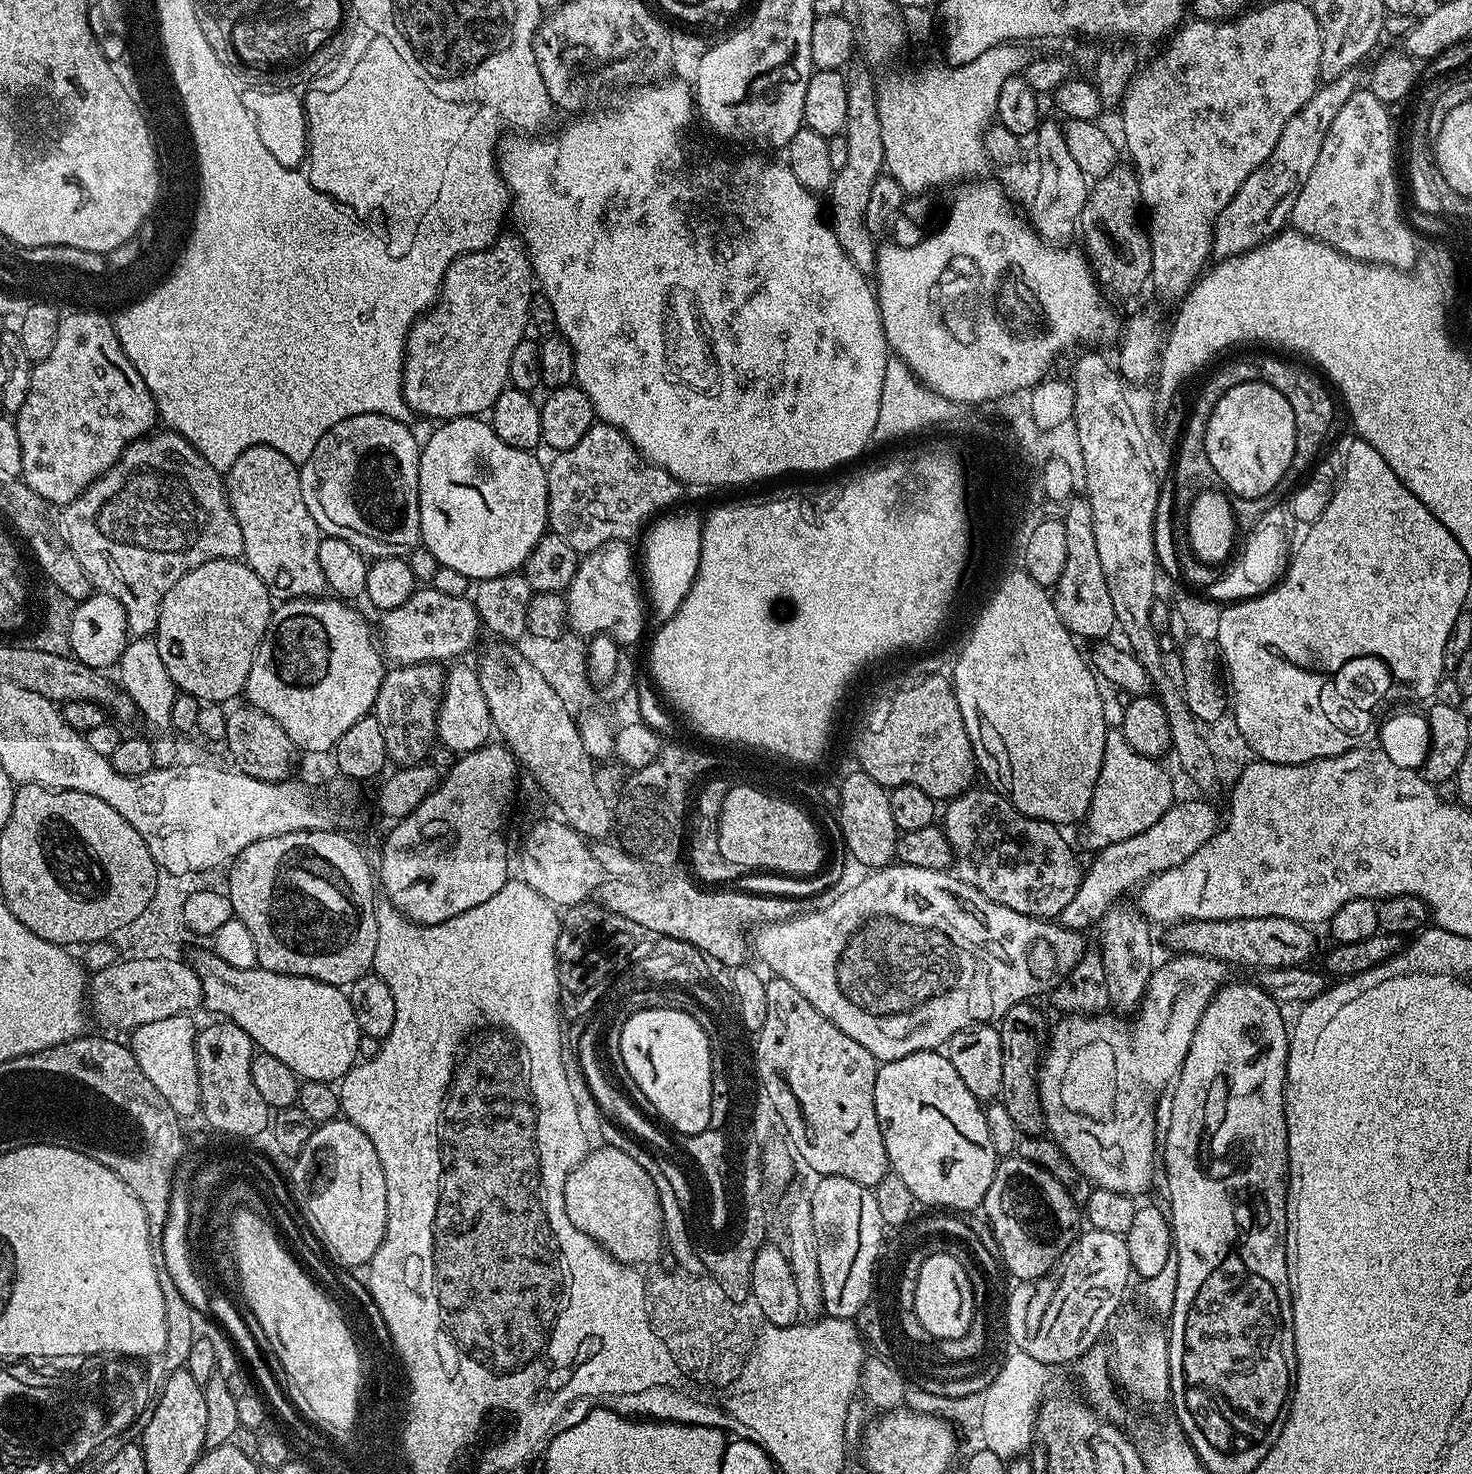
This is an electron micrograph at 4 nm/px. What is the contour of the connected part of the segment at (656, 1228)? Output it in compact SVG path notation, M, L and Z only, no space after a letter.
M602 1152L598 1156L593 1156L592 1160L588 1160L584 1168L576 1172L576 1176L564 1180L568 1184L568 1210L576 1224L584 1225L584 1228L588 1228L588 1232L599 1236L617 1256L625 1259L647 1259L648 1256L655 1255L660 1231L656 1194L644 1172L628 1160L627 1156L622 1156L618 1152Z

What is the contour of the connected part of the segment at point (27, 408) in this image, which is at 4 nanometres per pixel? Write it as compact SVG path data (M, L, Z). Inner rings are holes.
M91 310L72 313L62 320L58 326L58 342L54 342L54 351L51 352L50 358L39 361L31 369L31 373L32 377L30 378L29 394L26 396L26 402L23 402L20 412L15 413L14 416L16 429L18 430L18 442L22 442L22 468L24 470L22 479L26 486L30 486L30 490L34 490L34 494L38 494L43 500L47 500L49 505L63 506L77 500L90 485L95 484L105 472L116 465L118 458L125 450L145 439L157 427L156 400L150 394L146 382L142 382L142 374L138 374L138 370L134 370L130 358L126 358L126 354L122 350L122 342L118 342L116 327L113 326L111 319L103 311Z

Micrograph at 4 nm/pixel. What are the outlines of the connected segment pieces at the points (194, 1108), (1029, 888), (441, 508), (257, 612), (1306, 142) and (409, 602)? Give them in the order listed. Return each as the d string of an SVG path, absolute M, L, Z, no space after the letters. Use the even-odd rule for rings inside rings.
M185 1014L174 1018L162 1018L162 1022L146 1022L131 1029L130 1047L142 1074L170 1102L170 1106L181 1118L200 1112L200 1083L198 1082L198 1062L196 1061L197 1025L192 1025L193 1017Z
M973 786L968 791L962 793L960 796L956 796L953 800L947 801L945 810L942 812L942 820L944 816L944 828L942 827L942 836L948 844L952 847L952 860L956 863L954 867L954 874L962 882L966 882L970 886L974 886L974 890L978 890L982 894L986 894L986 898L990 898L994 902L998 902L1000 905L1006 906L1008 909L1017 910L1018 913L1026 914L1027 916L1039 916L1041 918L1056 918L1061 915L1063 907L1071 902L1071 899L1075 897L1076 891L1079 888L1082 877L1082 868L1076 865L1076 856L1072 853L1072 848L1059 836L1059 831L1053 830L1048 826L1040 826L1036 833L1032 836L1032 827L1034 827L1034 821L1031 816L1022 814L1018 809L1009 802L1007 796L1000 795L999 792L993 790L991 787Z
M463 416L462 418L454 418L453 420L443 421L428 436L428 441L425 439L423 441L420 450L420 465L418 466L418 502L420 503L420 539L422 541L423 547L430 550L430 554L434 554L434 558L441 567L449 567L450 570L456 570L459 574L468 576L469 581L479 582L485 580L486 578L498 578L502 574L507 572L514 572L523 569L525 562L528 560L529 554L534 550L534 546L538 546L538 542L544 537L545 531L548 528L548 470L547 467L542 463L540 465L540 460L533 454L529 449L526 448L515 448L510 446L506 442L502 442L502 438L498 438L498 434L492 429L491 423L487 419L481 418L479 416Z
M243 559L202 562L202 566L194 566L194 570L182 574L182 578L170 586L166 598L162 598L154 633L163 665L177 689L210 704L224 704L236 695L239 697L248 680L258 646L271 625L273 611L274 597L266 582L262 582L262 578L258 578Z
M1347 74L1321 83L1310 102L1306 102L1290 122L1286 122L1270 158L1266 158L1266 162L1262 162L1262 166L1258 166L1258 170L1238 186L1238 194L1226 202L1226 210L1218 214L1212 231L1212 256L1217 261L1246 254L1285 231L1296 196L1302 186L1306 186L1306 178L1310 178L1314 162L1318 162L1318 150L1322 150L1322 138L1326 138L1326 130L1330 130L1330 122L1334 122L1338 110L1342 110L1354 94L1351 78Z
M433 586L417 589L410 599L407 599L402 606L387 609L381 616L382 634L380 642L384 649L385 657L395 665L404 667L425 663L445 662L463 657L462 655L474 642L478 630L481 629L480 618L476 612L475 603L467 597L448 596L438 592Z

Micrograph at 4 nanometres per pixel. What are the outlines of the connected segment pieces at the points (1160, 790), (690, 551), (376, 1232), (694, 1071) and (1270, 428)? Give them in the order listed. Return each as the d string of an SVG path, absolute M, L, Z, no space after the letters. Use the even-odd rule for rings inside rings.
M1109 731L1106 750L1102 754L1102 770L1086 817L1088 833L1084 840L1093 850L1122 842L1136 832L1150 830L1150 826L1154 826L1154 822L1158 822L1158 818L1172 807L1172 780L1156 764L1159 763L1153 757L1134 751L1125 742L1123 731Z
M694 510L675 512L663 515L653 521L647 529L644 540L644 564L642 560L642 576L644 588L651 608L650 618L655 621L655 625L666 623L674 616L679 606L689 593L690 586L693 585L694 578L697 576L698 562L701 560L701 530L703 528L703 515Z
M337 1118L315 1125L305 1148L291 1164L290 1196L302 1213L307 1229L320 1240L325 1253L329 1257L332 1255L340 1266L348 1270L363 1269L374 1258L378 1246L382 1246L386 1234L386 1174L382 1162L378 1162L374 1142L370 1142L370 1138L366 1138L366 1134L362 1134L362 1130L349 1120Z
M641 1008L636 1010L620 1032L618 1047L624 1068L632 1075L636 1088L652 1103L652 1108L672 1128L692 1137L709 1131L714 1117L711 1112L712 1070L710 1036L704 1033L701 1021L677 1008Z
M1259 378L1247 380L1220 394L1218 406L1214 406L1208 419L1204 439L1206 454L1216 471L1215 479L1221 480L1225 484L1223 487L1241 500L1258 498L1275 488L1290 466L1292 440L1290 404Z

